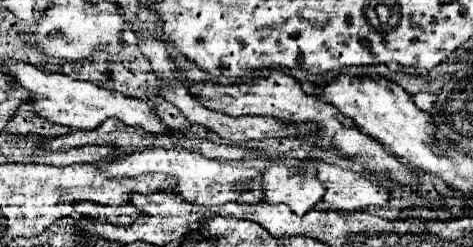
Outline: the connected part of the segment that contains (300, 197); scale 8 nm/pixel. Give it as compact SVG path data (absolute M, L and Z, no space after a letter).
M307 164L305 172L293 172L285 166L269 166L267 174L261 176L263 182L263 202L267 204L287 204L297 216L311 210L325 194L325 189L315 178L315 164Z

